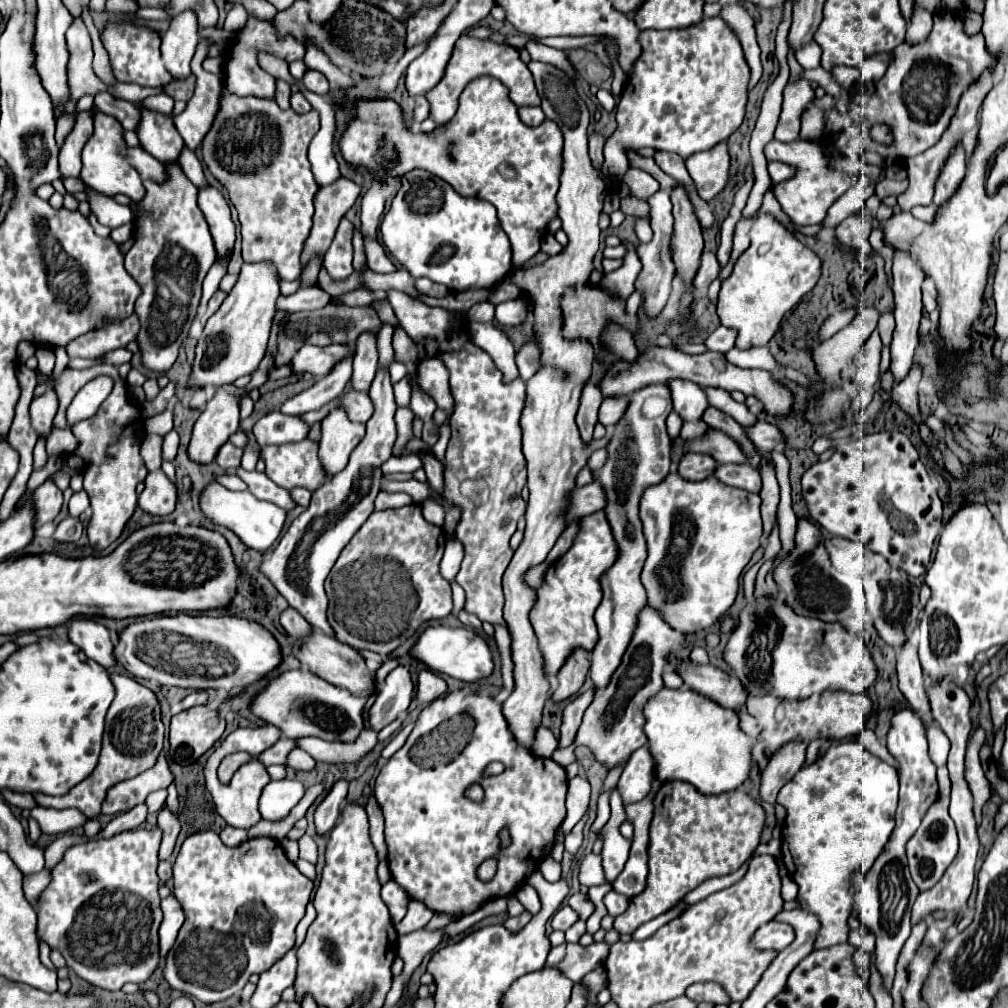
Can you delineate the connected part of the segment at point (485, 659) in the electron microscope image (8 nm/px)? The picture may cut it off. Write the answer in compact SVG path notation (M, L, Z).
M442 625L429 626L416 641L412 655L418 661L422 661L426 667L430 667L432 671L436 671L440 675L450 675L450 677L460 679L460 681L480 681L480 679L490 677L494 671L492 651L490 651L486 639L482 639L470 627L448 629Z

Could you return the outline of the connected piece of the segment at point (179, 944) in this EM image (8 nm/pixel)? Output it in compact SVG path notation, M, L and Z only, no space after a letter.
M200 831L200 833L194 833L190 835L182 847L180 847L180 853L176 857L176 863L174 863L174 895L178 897L178 901L182 903L182 909L186 913L186 921L172 945L172 949L168 951L166 959L164 959L164 967L162 967L162 973L164 973L164 979L168 981L168 985L184 995L190 995L192 999L198 999L202 1003L216 1003L216 1001L222 1001L222 999L228 999L232 995L238 995L244 985L248 983L250 975L254 973L262 973L262 971L268 971L288 949L294 947L294 929L298 925L298 921L304 917L304 911L306 911L306 903L310 901L310 893L312 893L312 881L308 877L304 877L298 867L286 857L282 845L274 839L266 839L266 837L258 837L258 839L248 839L244 841L240 847L226 847L220 837L214 833L214 831Z

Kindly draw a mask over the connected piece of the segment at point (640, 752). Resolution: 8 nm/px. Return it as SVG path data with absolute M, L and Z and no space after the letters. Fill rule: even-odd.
M646 747L636 749L628 763L626 769L618 781L618 793L624 799L624 805L642 801L652 789L652 757Z

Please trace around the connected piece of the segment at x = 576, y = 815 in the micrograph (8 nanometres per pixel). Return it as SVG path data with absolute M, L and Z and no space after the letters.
M582 777L568 779L568 793L566 793L566 819L562 823L564 835L572 829L572 825L582 819L586 805L590 799L590 783Z

